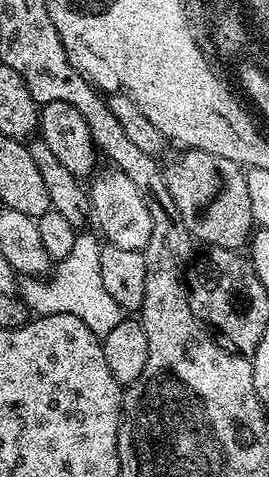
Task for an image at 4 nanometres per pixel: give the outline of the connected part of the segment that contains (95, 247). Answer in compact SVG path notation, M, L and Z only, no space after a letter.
M78 233L75 248L67 252L65 258L60 259L52 267L51 276L25 276L19 282L19 295L34 315L42 314L70 314L79 316L87 328L98 336L103 336L115 328L123 317L123 311L112 297L107 293L102 281L100 268L100 252L102 239L96 233Z

